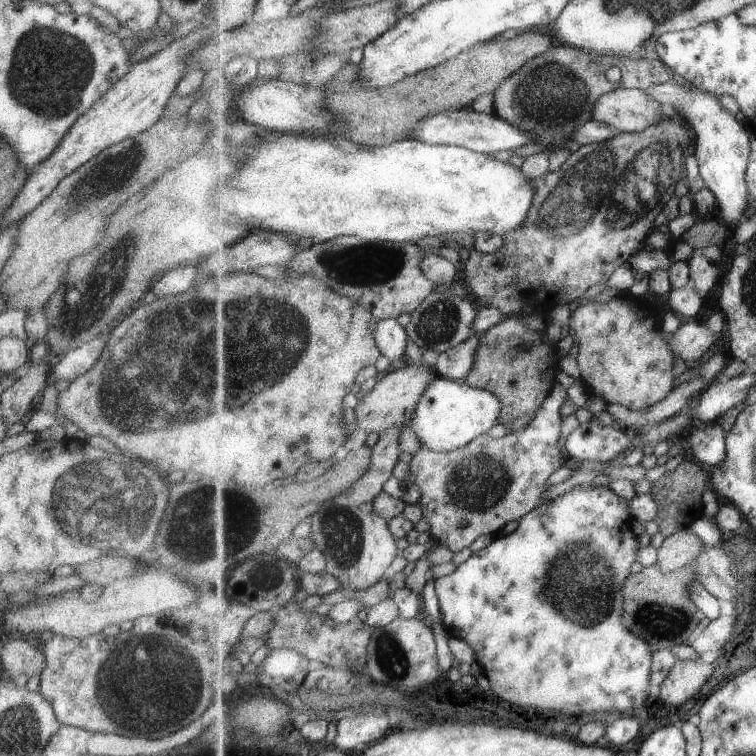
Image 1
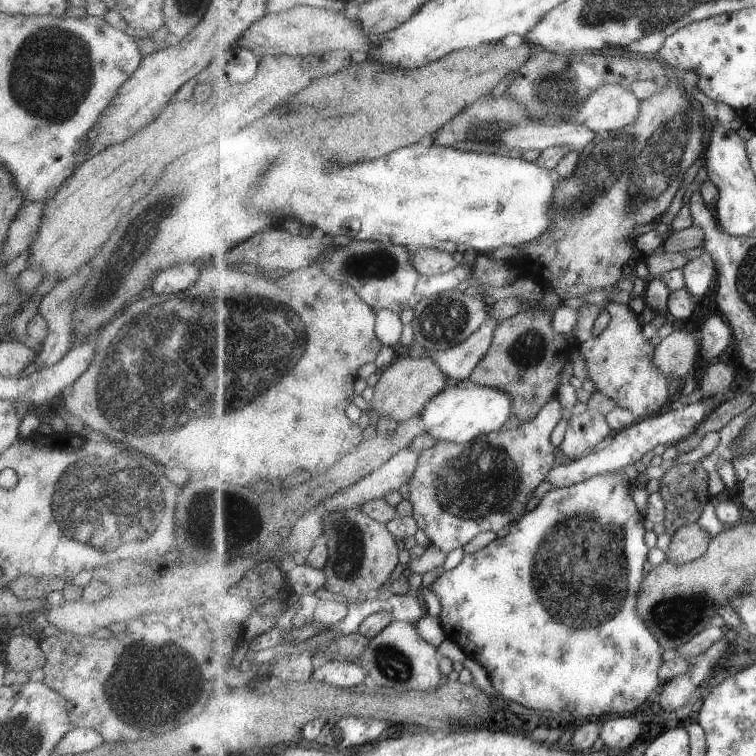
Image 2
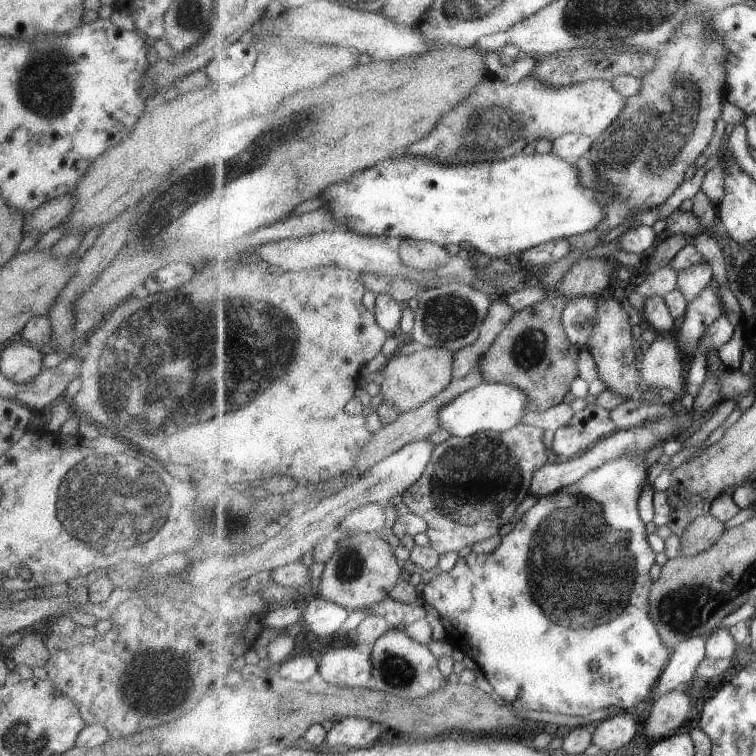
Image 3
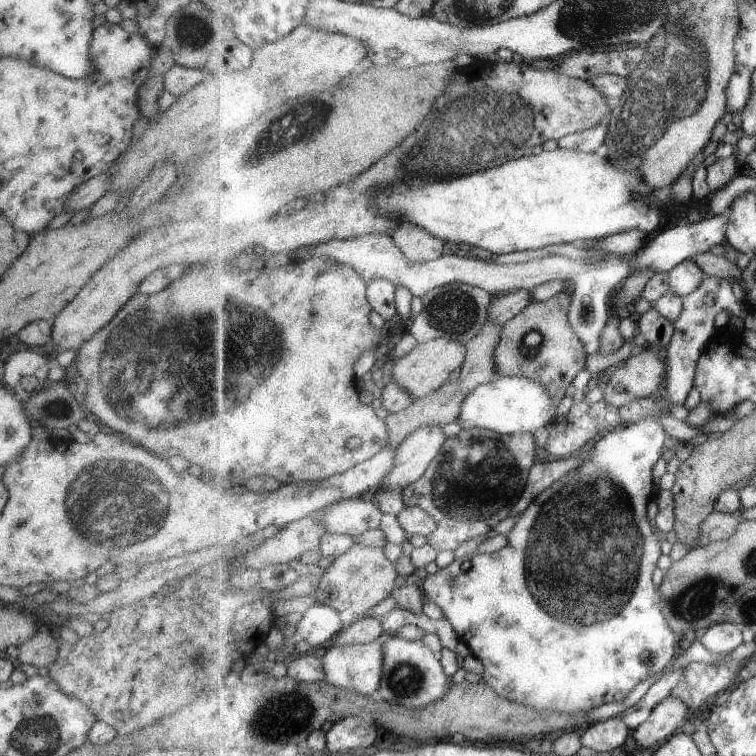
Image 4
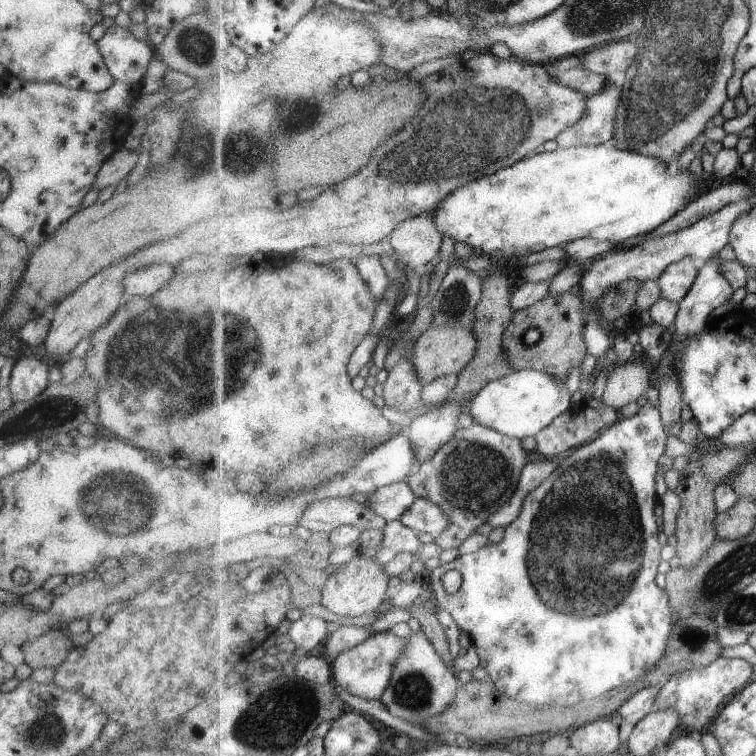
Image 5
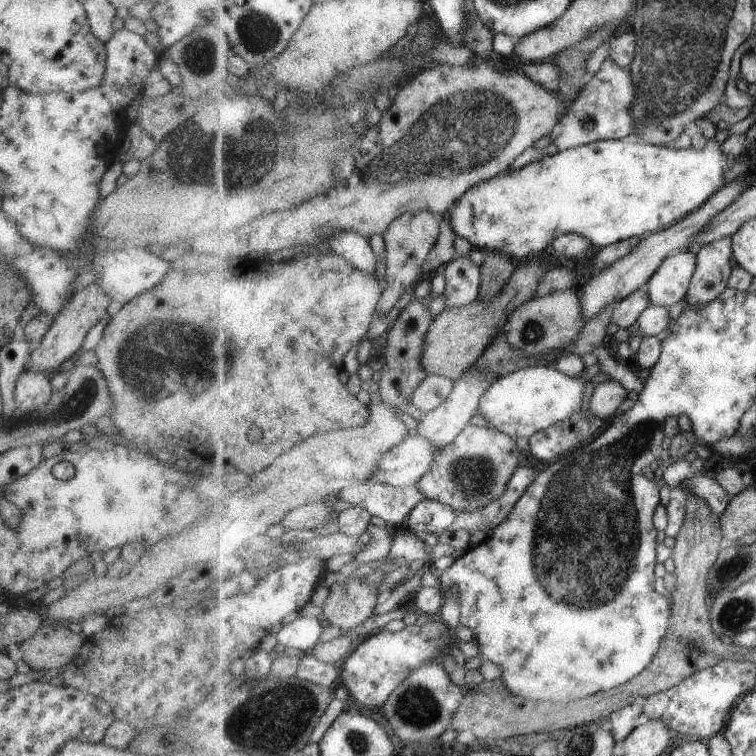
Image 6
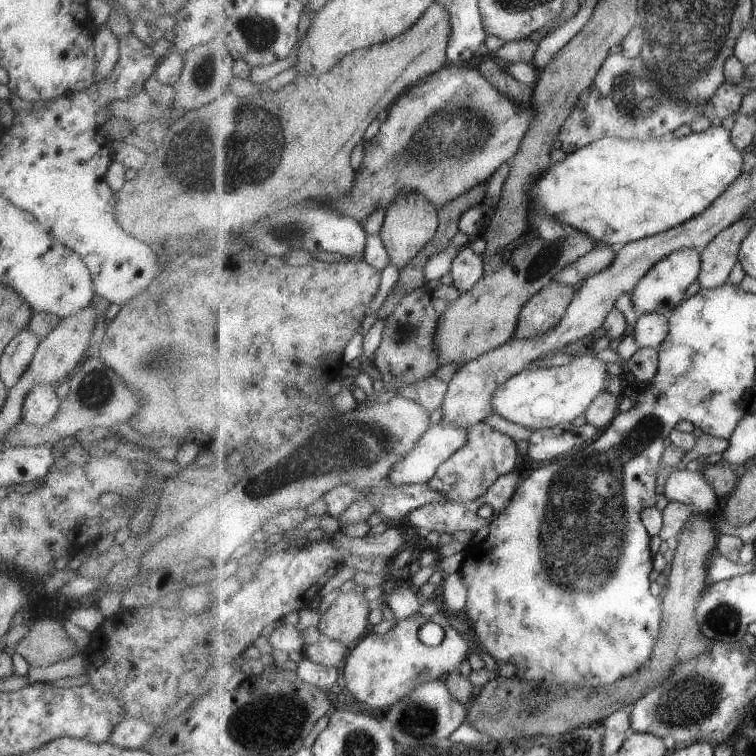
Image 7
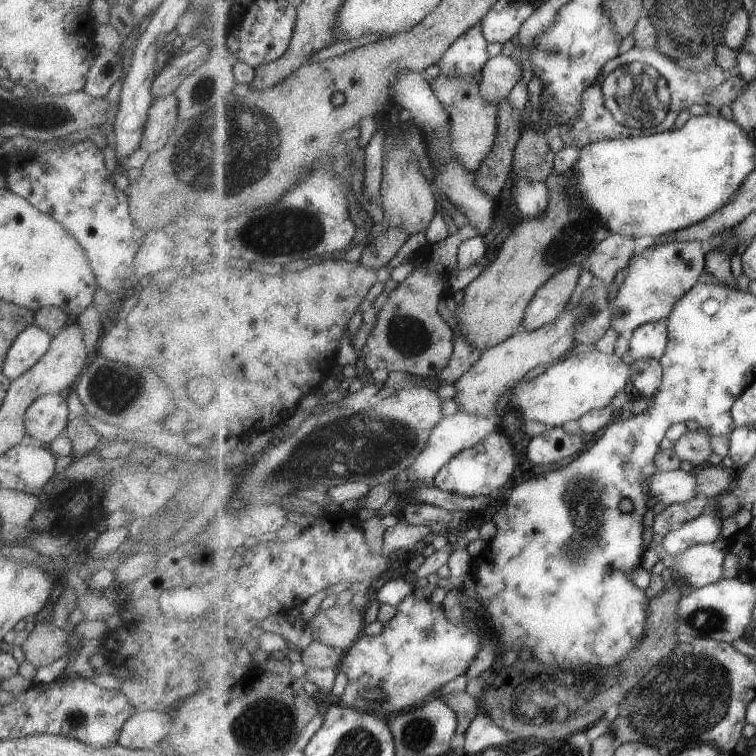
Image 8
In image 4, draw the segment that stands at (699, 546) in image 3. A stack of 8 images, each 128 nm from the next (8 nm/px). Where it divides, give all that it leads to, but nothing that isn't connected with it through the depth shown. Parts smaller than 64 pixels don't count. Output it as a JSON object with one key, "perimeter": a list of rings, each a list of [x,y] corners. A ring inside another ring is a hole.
{"perimeter":[[[717,510],[711,513],[701,525],[701,536],[698,546],[705,546],[714,543],[715,541],[722,541],[726,538],[731,538],[737,527],[743,522],[742,512],[722,513]]]}

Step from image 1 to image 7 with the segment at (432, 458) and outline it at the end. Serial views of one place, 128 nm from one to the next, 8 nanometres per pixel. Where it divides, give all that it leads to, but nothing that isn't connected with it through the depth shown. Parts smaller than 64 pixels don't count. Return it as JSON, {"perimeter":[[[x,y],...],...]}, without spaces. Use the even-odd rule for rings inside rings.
{"perimeter":[[[481,421],[469,428],[468,441],[445,462],[442,462],[435,476],[426,483],[427,486],[440,492],[449,501],[468,503],[481,498],[498,481],[498,478],[515,470],[517,460],[519,460],[519,450],[517,450],[515,440],[504,433],[502,434],[499,430],[494,430],[491,426],[485,424],[485,421]]]}

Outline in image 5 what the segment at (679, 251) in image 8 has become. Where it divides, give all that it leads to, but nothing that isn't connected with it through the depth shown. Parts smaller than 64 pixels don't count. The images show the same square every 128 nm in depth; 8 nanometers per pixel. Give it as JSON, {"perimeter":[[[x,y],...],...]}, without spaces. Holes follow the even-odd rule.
{"perimeter":[[[691,257],[669,265],[658,278],[662,297],[680,303],[690,293],[700,269],[701,263]]]}

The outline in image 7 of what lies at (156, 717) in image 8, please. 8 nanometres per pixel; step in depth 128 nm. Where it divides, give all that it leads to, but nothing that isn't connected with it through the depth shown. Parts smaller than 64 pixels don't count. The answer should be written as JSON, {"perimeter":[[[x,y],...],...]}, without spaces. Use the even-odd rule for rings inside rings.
{"perimeter":[[[122,718],[111,731],[108,742],[124,749],[139,749],[149,740],[155,727],[134,718]]]}

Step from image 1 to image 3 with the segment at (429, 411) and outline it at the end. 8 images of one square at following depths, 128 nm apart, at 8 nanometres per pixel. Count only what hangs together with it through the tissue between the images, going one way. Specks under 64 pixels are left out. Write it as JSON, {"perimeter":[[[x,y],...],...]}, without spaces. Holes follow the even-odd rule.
{"perimeter":[[[483,382],[440,408],[440,426],[462,439],[483,431],[502,433],[521,423],[528,412],[526,406],[527,395],[520,388],[505,383]]]}

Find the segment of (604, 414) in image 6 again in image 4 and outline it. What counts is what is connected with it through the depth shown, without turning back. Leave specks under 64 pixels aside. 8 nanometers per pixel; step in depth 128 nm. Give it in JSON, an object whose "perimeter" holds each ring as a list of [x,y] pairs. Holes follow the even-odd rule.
{"perimeter":[[[646,346],[641,353],[631,357],[624,366],[615,370],[606,388],[603,390],[605,402],[620,409],[624,404],[632,400],[651,397],[651,394],[659,386],[664,386],[665,384],[666,376],[668,375],[668,364],[665,358],[666,354],[663,350],[656,350]]]}

